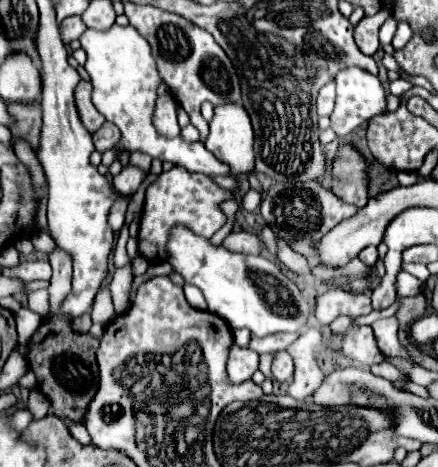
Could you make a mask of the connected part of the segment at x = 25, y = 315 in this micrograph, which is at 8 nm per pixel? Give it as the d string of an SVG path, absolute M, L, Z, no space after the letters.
M20 309L16 313L16 325L18 325L18 343L20 345L28 345L28 337L32 337L32 333L38 329L40 325L40 317L36 317L30 309Z

